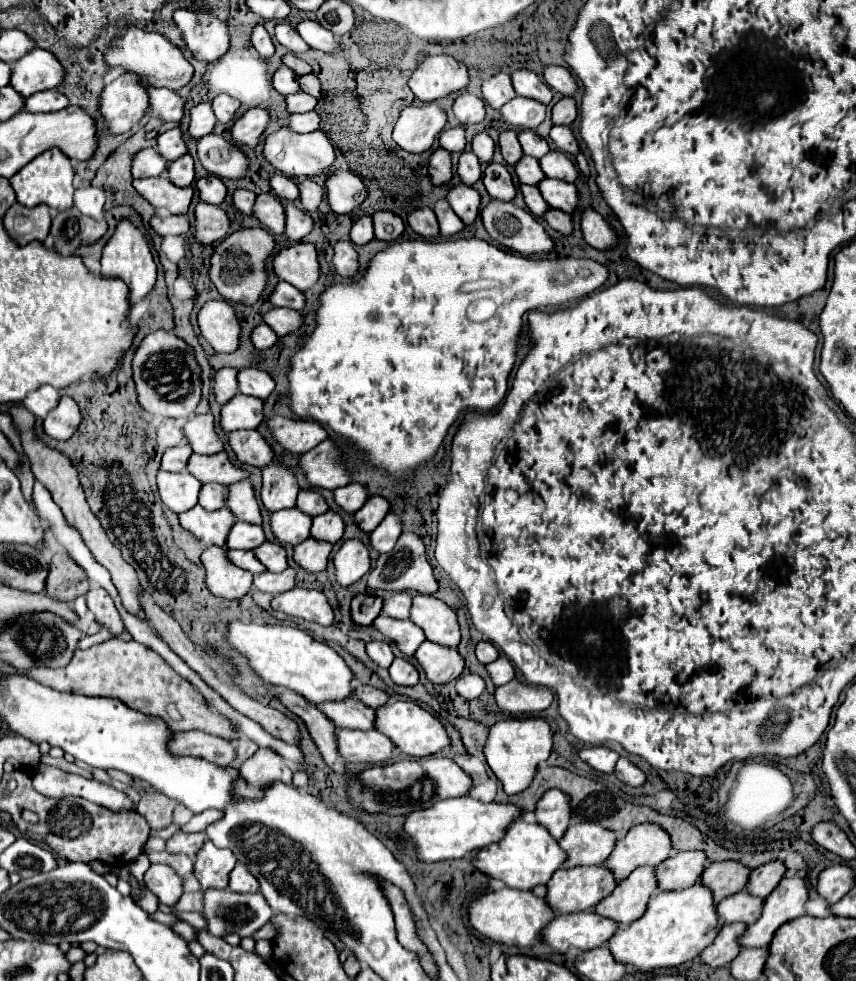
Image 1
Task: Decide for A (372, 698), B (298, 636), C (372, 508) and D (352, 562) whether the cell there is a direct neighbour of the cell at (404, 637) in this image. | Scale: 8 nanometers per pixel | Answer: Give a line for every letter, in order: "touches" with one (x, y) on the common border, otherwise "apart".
A: apart
B: apart
C: apart
D: apart

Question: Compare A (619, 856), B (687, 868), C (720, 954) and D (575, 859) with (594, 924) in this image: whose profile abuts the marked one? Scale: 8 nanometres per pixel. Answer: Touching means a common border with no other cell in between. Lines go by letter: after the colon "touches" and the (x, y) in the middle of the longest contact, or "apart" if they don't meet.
A: apart
B: apart
C: apart
D: apart

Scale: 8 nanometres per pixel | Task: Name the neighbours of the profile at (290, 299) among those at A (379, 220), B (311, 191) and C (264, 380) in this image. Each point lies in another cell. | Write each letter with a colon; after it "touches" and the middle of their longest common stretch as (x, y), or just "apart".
A: apart
B: apart
C: apart

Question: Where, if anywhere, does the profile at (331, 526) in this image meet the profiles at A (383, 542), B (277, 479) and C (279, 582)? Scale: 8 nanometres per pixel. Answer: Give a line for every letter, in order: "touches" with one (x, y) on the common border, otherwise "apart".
A: apart
B: apart
C: apart

